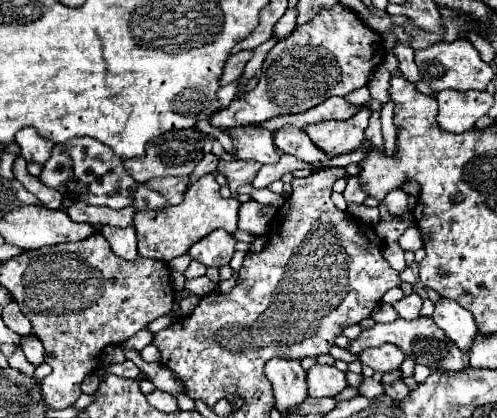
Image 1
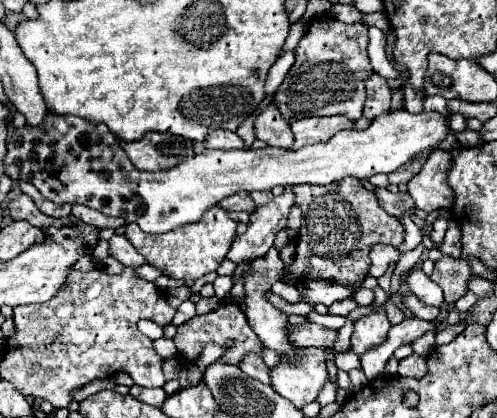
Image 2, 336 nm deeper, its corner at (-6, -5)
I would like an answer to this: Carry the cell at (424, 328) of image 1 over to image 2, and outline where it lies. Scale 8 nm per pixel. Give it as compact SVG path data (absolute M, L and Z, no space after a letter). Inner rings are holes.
M302 323L302 325L288 325L288 339L296 347L332 347L338 337L338 331L320 327L316 323Z

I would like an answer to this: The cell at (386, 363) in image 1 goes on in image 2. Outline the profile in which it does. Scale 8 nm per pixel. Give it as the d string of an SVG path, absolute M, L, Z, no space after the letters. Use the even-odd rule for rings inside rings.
M376 307L370 315L354 321L350 349L356 355L362 355L362 353L378 347L386 339L388 329L390 329L390 323L386 319L386 311L382 307Z

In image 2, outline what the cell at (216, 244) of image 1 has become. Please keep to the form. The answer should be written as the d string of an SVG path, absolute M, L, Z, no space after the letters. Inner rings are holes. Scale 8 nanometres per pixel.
M284 189L280 197L274 197L268 205L258 207L258 211L250 215L248 231L234 239L226 257L234 263L264 257L264 253L268 253L268 249L272 247L276 233L286 227L288 213L292 207L294 207L292 189Z

